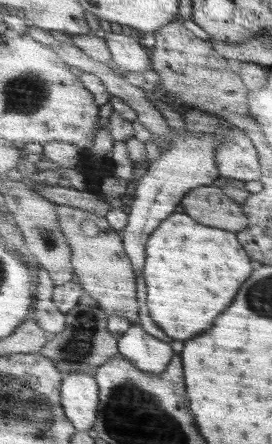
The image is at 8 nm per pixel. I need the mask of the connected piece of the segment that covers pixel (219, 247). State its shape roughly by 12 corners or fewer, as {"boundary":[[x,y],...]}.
{"boundary":[[172,214],[148,304],[174,338],[210,330],[252,276],[236,232]]}

